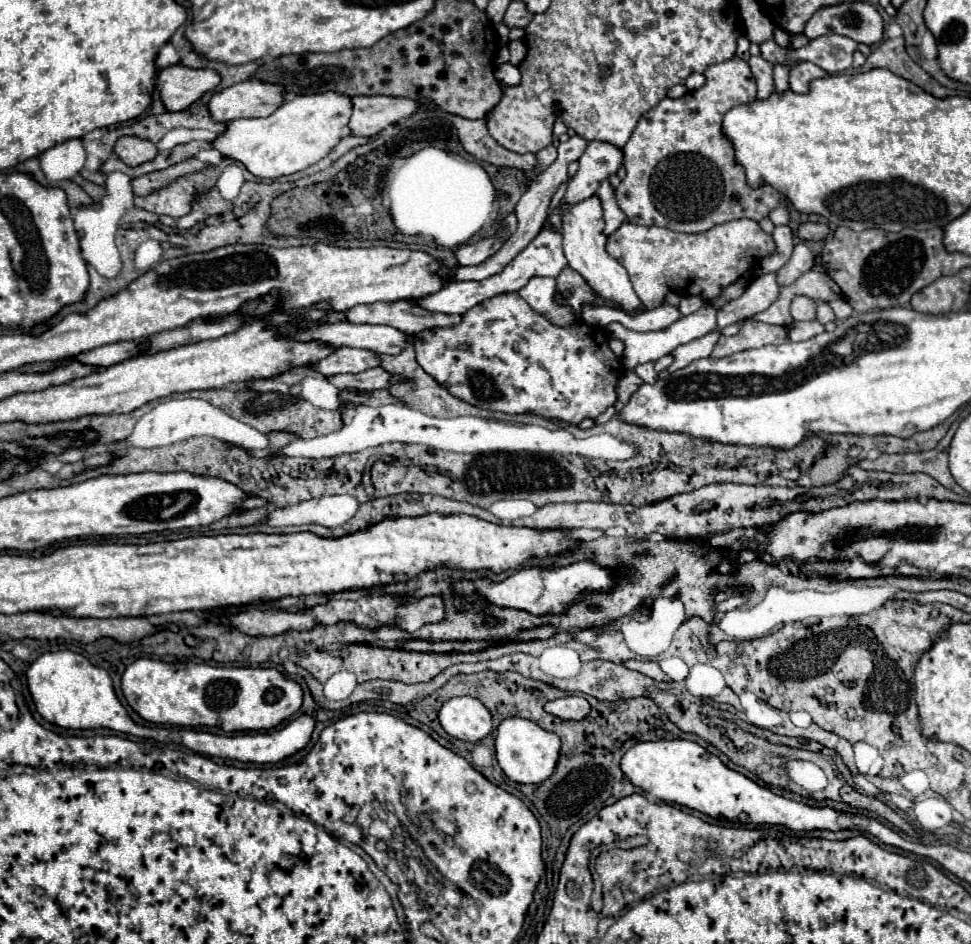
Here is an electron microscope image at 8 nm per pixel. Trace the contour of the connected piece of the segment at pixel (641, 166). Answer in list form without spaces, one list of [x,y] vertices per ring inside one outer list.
[[[734,56],[726,62],[708,66],[704,76],[706,76],[706,84],[702,88],[686,92],[682,98],[676,98],[676,100],[664,98],[660,100],[660,104],[650,108],[638,120],[630,140],[622,148],[626,178],[616,188],[616,198],[628,222],[644,224],[644,226],[662,226],[674,232],[696,234],[736,218],[750,218],[760,222],[776,206],[780,206],[780,194],[772,186],[750,188],[746,184],[744,170],[742,166],[736,164],[734,148],[730,140],[724,138],[722,126],[720,126],[722,116],[730,108],[748,104],[756,98],[756,80],[750,72],[748,62]]]

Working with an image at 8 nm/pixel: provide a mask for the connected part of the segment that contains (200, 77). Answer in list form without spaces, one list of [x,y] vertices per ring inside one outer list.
[[[180,64],[160,70],[156,78],[156,88],[160,92],[162,104],[168,112],[186,110],[202,94],[214,90],[220,76],[214,70],[192,70]]]

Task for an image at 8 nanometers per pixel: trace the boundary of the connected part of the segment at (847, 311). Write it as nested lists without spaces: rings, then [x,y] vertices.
[[[838,298],[838,300],[832,300],[830,302],[830,306],[832,306],[832,310],[834,310],[834,314],[836,314],[836,318],[838,320],[846,320],[848,316],[852,316],[852,306],[846,302],[846,300],[842,300],[842,298]]]

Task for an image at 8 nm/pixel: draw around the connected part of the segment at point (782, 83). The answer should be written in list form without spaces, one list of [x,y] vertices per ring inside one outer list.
[[[776,64],[774,66],[774,84],[776,92],[786,92],[788,90],[788,66],[786,64]]]

